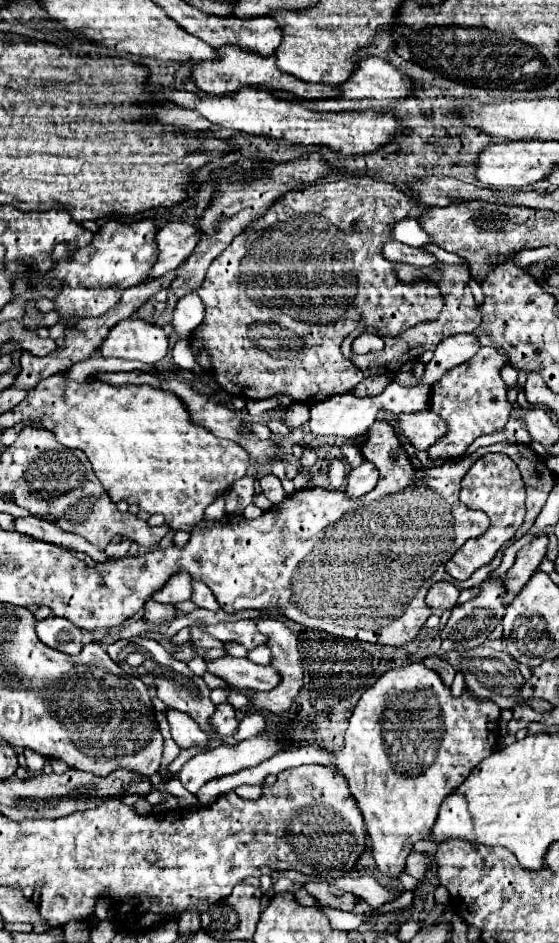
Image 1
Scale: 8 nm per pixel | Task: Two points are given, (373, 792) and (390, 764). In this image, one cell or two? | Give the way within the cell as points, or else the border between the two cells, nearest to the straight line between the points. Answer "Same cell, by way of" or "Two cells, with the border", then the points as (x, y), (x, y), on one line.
Same cell, by way of (382, 777)

